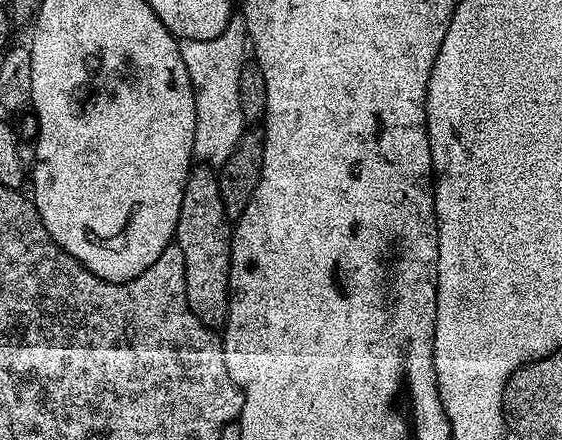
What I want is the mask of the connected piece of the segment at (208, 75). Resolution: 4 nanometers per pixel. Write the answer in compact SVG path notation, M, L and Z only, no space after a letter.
M235 16L217 39L189 39L179 47L189 80L195 88L197 128L194 157L212 168L218 168L225 160L229 160L229 152L237 148L237 140L241 140L245 129L241 116L241 96L237 96L237 80L241 80L241 68L245 64L243 49L246 51L248 46L244 19Z

